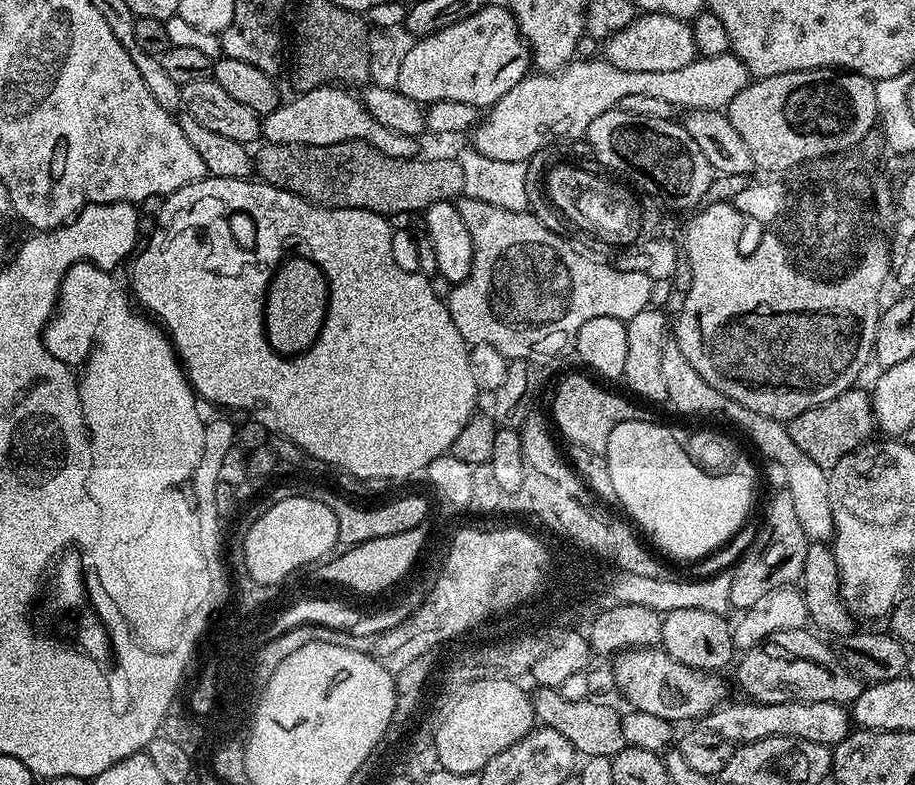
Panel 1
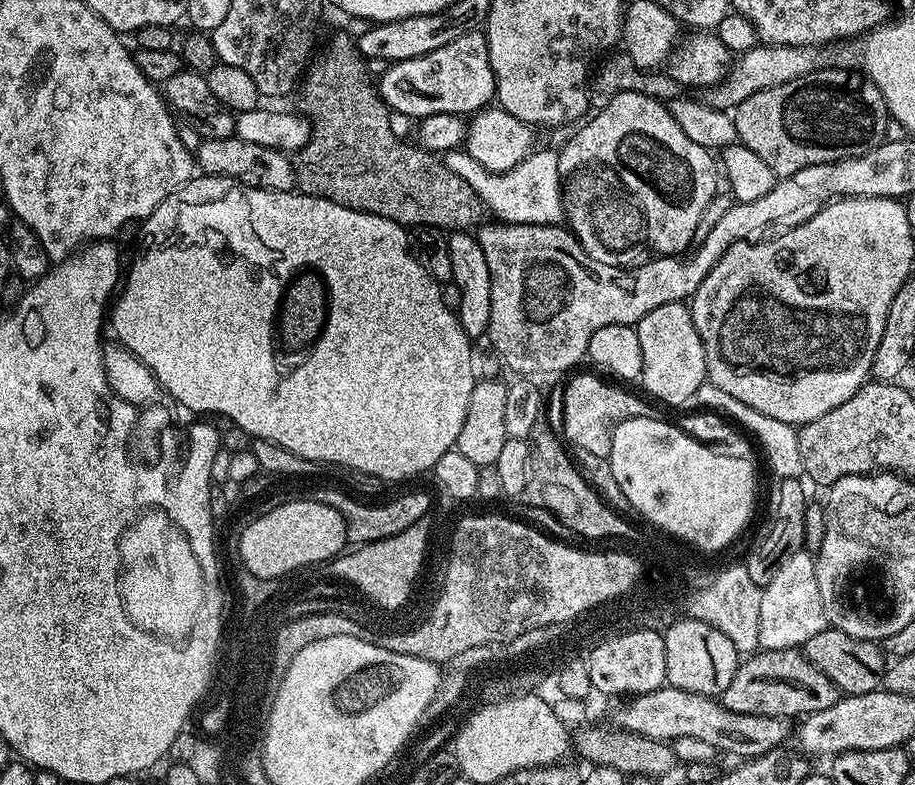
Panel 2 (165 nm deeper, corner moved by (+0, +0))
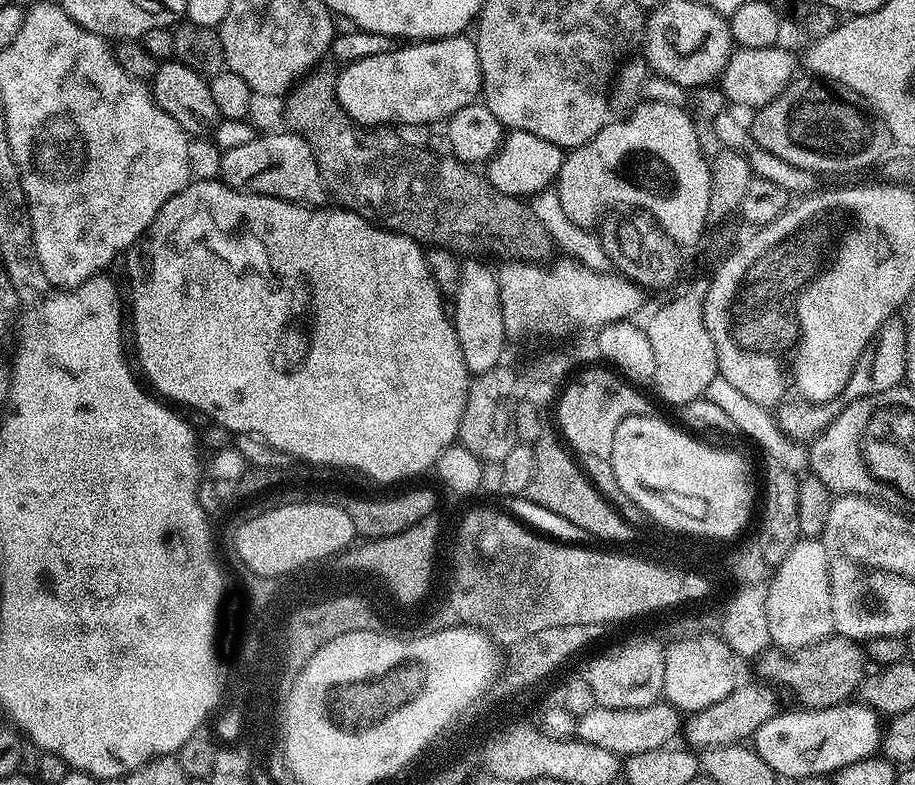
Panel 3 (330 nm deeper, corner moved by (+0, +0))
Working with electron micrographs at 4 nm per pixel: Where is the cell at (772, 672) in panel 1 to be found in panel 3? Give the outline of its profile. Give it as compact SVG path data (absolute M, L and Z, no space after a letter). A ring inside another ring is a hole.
M737 683L736 689L722 702L714 702L714 706L706 706L706 710L691 713L688 720L683 721L682 736L684 732L683 743L692 750L707 750L709 748L721 748L727 744L739 744L748 742L755 737L758 726L762 726L771 718L777 715L776 700L773 689L765 686L763 683L756 684Z

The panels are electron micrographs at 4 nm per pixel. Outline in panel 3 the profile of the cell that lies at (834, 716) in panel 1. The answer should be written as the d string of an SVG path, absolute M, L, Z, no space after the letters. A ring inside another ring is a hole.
M657 702L645 708L593 708L582 714L576 721L575 739L610 750L610 754L627 758L634 754L646 754L658 750L669 743L672 735L677 735L677 709L667 702Z

